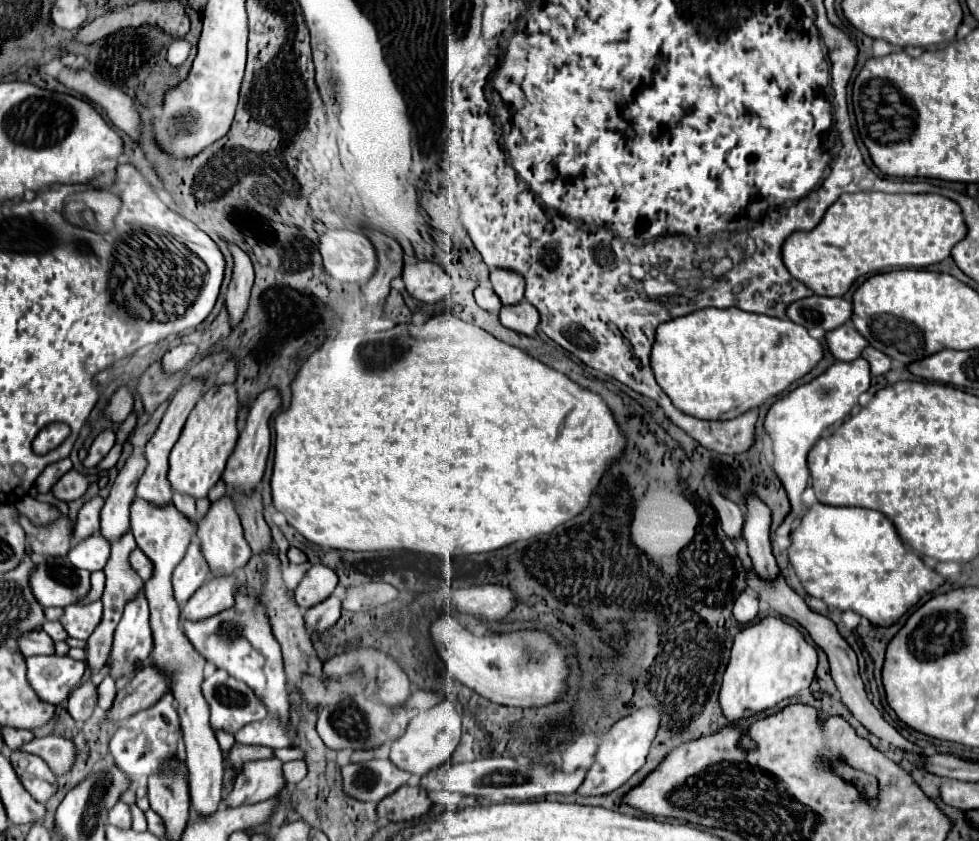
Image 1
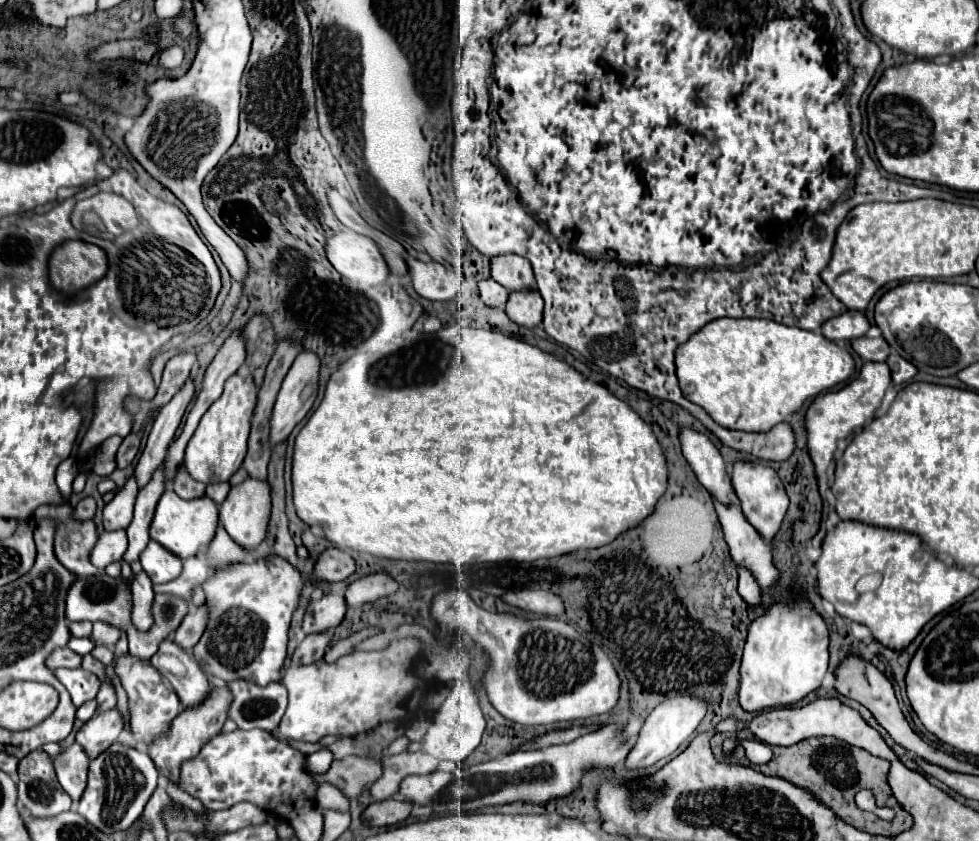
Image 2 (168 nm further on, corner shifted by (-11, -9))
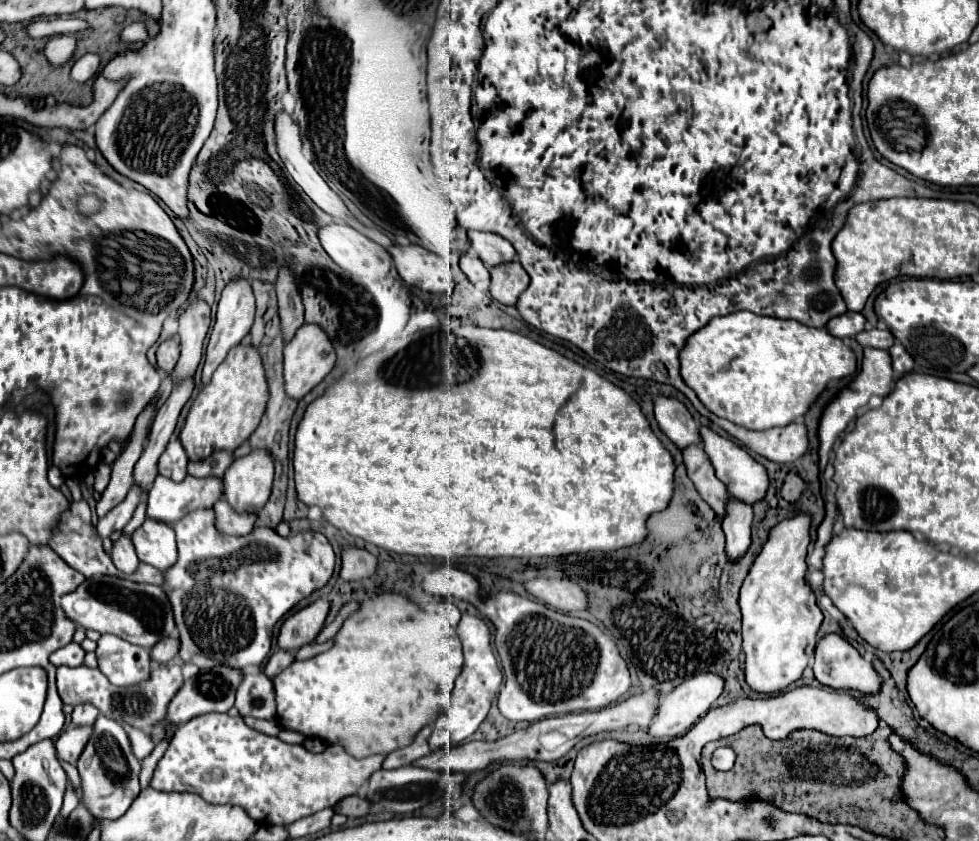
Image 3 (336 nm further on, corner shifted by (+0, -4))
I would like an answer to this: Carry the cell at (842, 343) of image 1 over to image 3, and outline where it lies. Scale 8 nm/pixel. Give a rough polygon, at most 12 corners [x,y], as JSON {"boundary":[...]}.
{"boundary":[[877,327],[859,333],[863,347],[889,349],[895,337],[889,329]]}

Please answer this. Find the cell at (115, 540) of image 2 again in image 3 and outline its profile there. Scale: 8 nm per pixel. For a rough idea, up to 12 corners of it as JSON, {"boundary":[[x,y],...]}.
{"boundary":[[133,485],[127,497],[97,523],[105,539],[121,531],[145,497],[145,489]]}

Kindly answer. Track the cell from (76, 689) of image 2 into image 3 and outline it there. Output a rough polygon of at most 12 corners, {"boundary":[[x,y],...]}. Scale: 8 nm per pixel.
{"boundary":[[181,665],[113,687],[99,669],[57,667],[63,703],[149,729],[183,685]]}

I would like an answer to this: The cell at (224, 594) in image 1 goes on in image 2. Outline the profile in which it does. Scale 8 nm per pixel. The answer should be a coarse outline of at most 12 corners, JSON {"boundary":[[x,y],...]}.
{"boundary":[[210,606],[192,608],[174,642],[190,650],[208,626]]}

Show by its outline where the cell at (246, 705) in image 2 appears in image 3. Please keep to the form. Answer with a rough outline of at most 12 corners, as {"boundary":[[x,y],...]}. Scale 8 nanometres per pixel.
{"boundary":[[245,673],[237,689],[239,715],[275,719],[273,683]]}

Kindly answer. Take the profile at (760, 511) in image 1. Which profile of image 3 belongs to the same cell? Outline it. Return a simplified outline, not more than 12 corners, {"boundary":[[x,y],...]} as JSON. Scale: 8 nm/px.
{"boundary":[[701,427],[701,445],[729,495],[765,497],[767,471],[745,449]]}

